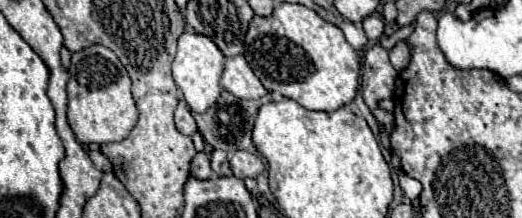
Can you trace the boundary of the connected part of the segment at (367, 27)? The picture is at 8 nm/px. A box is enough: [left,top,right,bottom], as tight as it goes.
[364,16,384,42]

